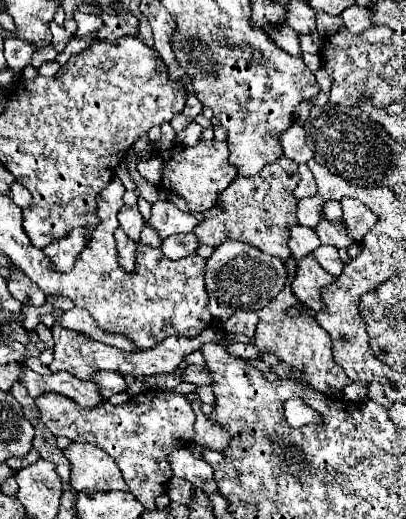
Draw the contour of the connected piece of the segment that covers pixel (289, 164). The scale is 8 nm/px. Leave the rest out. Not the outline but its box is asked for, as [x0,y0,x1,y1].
[194,154,298,260]

